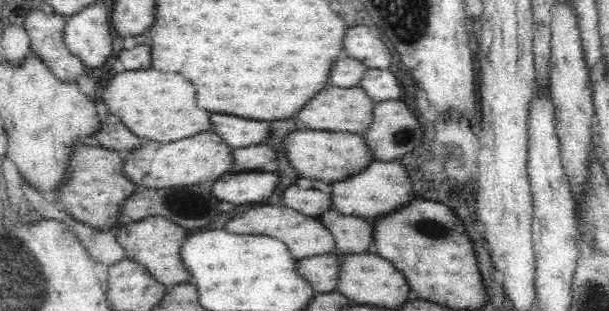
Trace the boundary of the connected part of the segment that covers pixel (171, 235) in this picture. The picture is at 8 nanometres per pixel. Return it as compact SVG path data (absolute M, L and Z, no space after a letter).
M151 216L118 226L113 229L113 234L119 244L123 246L125 258L143 266L151 274L151 279L159 284L169 287L190 281L191 274L187 272L187 268L179 256L179 249L181 249L183 241L188 239L189 231L187 229L175 225L163 216Z

